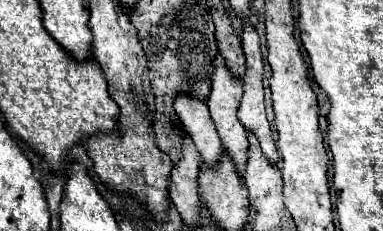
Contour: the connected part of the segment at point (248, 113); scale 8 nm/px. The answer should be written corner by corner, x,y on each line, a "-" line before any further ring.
246,24
242,34
242,48
246,56
246,74
242,78
244,84
244,96
238,108
238,120
244,124
244,128
254,134
262,146
262,152
272,164
278,164
280,156
276,150
276,140
270,130
266,110
264,110
264,86
262,86
262,68
264,60
260,54
260,42
258,34
250,24

